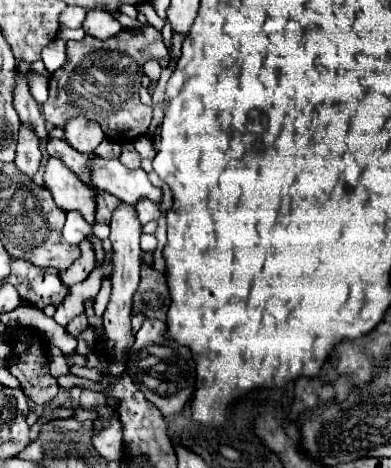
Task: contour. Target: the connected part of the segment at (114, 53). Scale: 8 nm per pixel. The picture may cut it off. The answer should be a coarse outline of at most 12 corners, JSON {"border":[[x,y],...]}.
{"border":[[154,27],[68,41],[46,121],[98,121],[108,139],[146,135],[142,67],[170,61]]}

